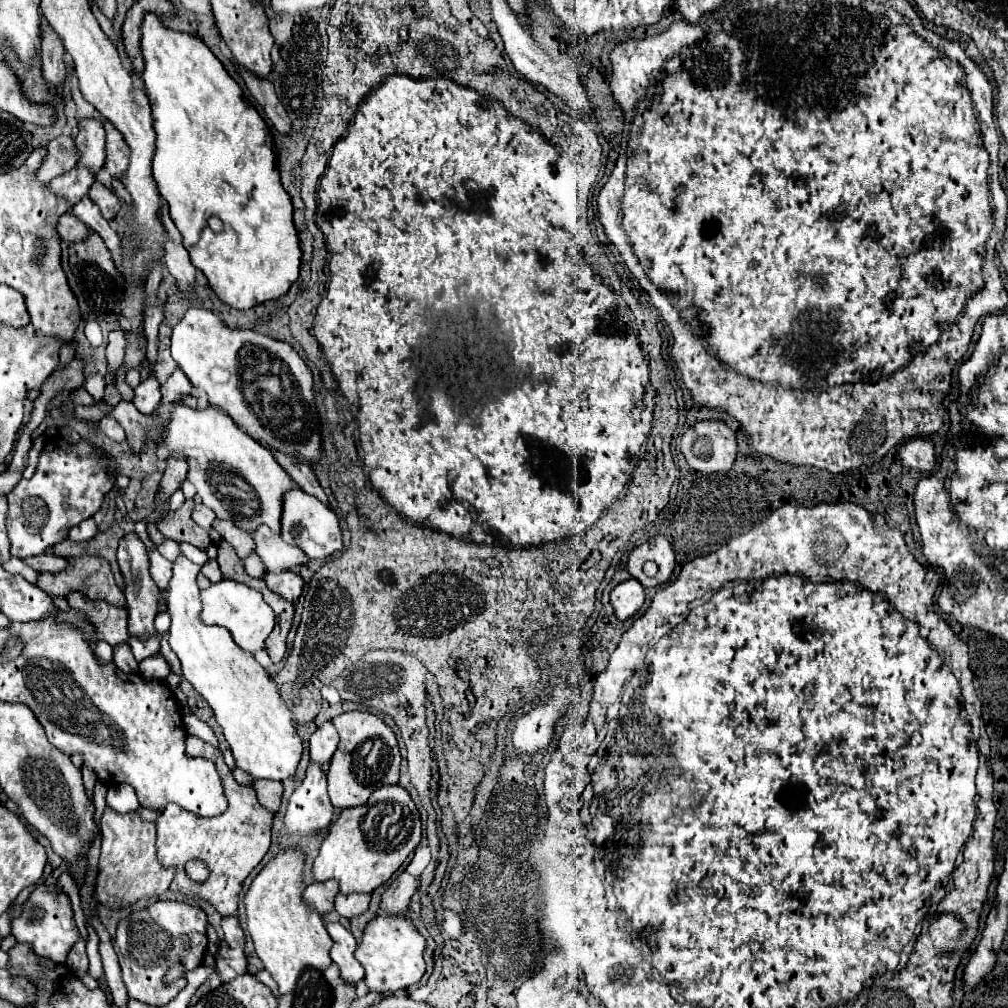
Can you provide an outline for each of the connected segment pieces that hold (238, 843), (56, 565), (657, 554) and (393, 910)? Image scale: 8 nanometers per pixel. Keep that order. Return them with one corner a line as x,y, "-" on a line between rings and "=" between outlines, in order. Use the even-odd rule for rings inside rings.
189,736
185,740
187,754
191,758
201,756
211,760
221,774
221,784
227,798
227,810
217,818
203,818
183,810
177,804
168,804
157,816
157,858
165,868
175,870
175,878
171,882
171,892
181,892
185,896
199,896
207,900
221,916
237,916
237,900
243,886
243,880
251,874
251,870
263,860
271,844
271,824
273,812
263,808
257,800
253,786
241,786
233,780
231,770
223,762
223,754
219,748
203,742
201,738
-
187,860
205,860
209,864
211,876
203,884
195,884
185,874
=
45,552
45,554
39,554
39,556
31,556
31,558
25,558
25,564
31,566
35,572
43,574
43,572
49,572
49,574
59,574
61,570
65,570
67,560
65,558
59,558
51,552
=
657,536
641,546
637,546
629,554
627,570
633,578
637,578
645,588
655,588
663,582
667,582
675,568
675,552
671,542
665,536
-
653,562
657,566
657,572
651,576
645,572
645,564
=
401,872
391,886
385,890
379,906
379,914
405,914
411,896
419,886
419,878
413,878
407,872

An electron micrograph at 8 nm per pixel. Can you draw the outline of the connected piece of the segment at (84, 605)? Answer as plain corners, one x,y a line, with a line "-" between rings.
69,594
67,598
71,608
85,612
89,621
96,626
97,638
109,642
111,646
119,642
129,642
127,636
127,610
119,606
109,606
109,602
94,601
85,598
83,594

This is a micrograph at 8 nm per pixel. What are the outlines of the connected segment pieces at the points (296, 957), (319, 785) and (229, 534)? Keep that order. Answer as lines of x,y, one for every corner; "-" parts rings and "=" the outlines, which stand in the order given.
287,850
277,854
251,882
245,896
247,926
245,932
253,940
255,954
279,986
279,994
289,994
295,990
299,976
313,968
323,972
331,966
329,948
333,940
329,938
321,914
301,900
303,886
303,854
297,850
=
309,764
307,776
301,786
293,792
287,804
283,818
287,834
311,836
313,828
329,828
335,808
329,802
327,794
327,776
321,772
321,766
=
215,520
213,528
223,536
223,540
227,540
235,548
235,552
241,558
247,556
249,552
253,552
253,542
231,520

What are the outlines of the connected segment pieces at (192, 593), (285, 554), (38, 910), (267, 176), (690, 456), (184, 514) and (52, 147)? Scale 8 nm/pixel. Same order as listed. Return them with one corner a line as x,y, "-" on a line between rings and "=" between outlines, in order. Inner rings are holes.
179,554
171,572
173,576
167,586
167,608
171,616
169,646
181,660
183,676
213,708
233,752
235,766
253,778
285,780
293,776
303,752
303,742
293,724
293,712
285,706
277,684
263,666
255,662
253,654
233,642
227,628
199,622
201,600
195,576
201,572
201,566
193,564
185,554
=
259,526
257,530
251,530
247,534
253,538
255,552
259,554
267,570
289,570
291,566
305,564
309,560
297,546
289,546
267,526
=
47,884
39,886
29,896
29,900
23,904
21,916
17,916
11,922
11,934
15,936
15,940
19,944
29,944
35,954
51,958
57,964
65,962
65,956
67,956
69,948
81,936
79,928
73,920
73,910
71,910
69,896
65,892
61,892
57,886
47,886
=
147,12
141,22
141,54
145,60
145,92
151,102
157,132
153,178
163,200
169,204
171,220
183,236
183,246
193,266
207,276
213,292
237,310
247,310
283,296
299,276
301,250
291,218
293,206
279,180
277,158
265,120
243,98
239,84
227,74
201,38
167,28
153,12
-
209,216
221,218
221,234
213,234
205,226
=
697,422
683,434
681,452
697,472
729,472
737,456
735,432
725,422
=
185,500
185,504
179,510
175,510
175,514
169,520
157,525
158,529
164,537
189,542
197,548
205,548
211,540
209,540
207,532
201,530
191,520
191,510
193,510
193,500
=
57,136
47,144
47,156
43,158
35,178
39,182
51,182
55,176
61,176
67,170
75,168
75,164
77,164
77,150
71,136

